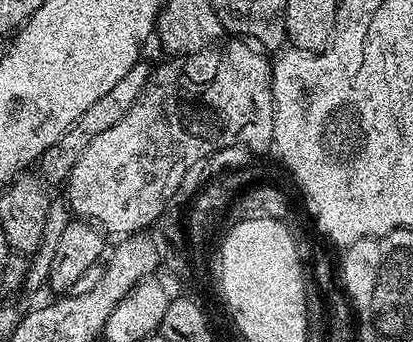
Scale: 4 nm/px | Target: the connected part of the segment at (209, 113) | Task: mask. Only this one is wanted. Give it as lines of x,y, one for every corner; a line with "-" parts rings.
231,39
231,42
227,45
227,50
223,53
223,62
220,63
217,69
159,69
156,73
154,70
148,76
147,85
133,103
133,107
129,107
129,111
121,119
117,119
117,123
113,123
113,127
109,127
109,131
101,131
101,135
96,135
89,142
89,147
85,147
81,159
77,159
77,163
73,163
73,171
67,176
65,182
65,188
67,188
65,196
68,205
71,207
72,214
88,223
94,223
100,230
106,231
108,234
111,232
119,233
118,235
130,235
150,230
150,225
155,220
158,222
164,216
169,207
167,204
174,199
179,184
186,179
187,172
198,161
203,161
206,157
221,152
222,149
263,149
266,145
268,148
275,140
275,104
273,103
273,91
271,90
272,62
270,60
266,61
262,55
264,56
254,44
243,39

